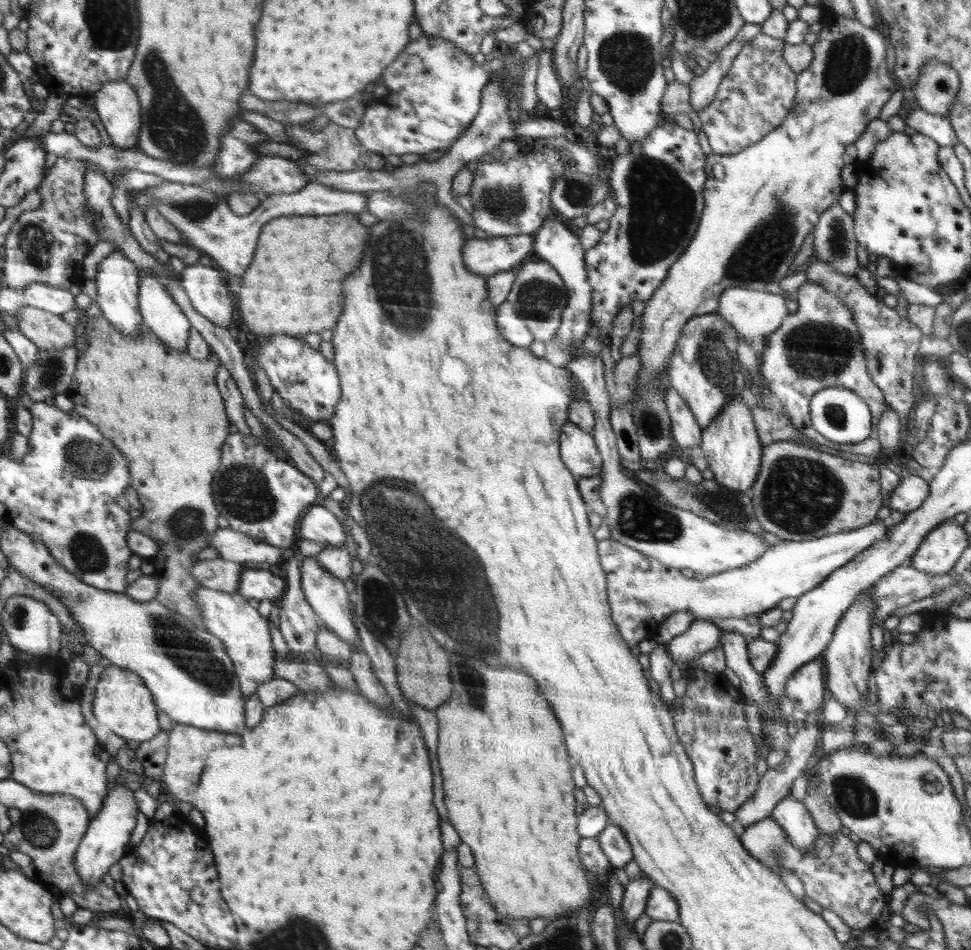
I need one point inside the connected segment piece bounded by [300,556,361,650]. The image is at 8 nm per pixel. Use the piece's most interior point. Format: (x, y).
(327, 596)

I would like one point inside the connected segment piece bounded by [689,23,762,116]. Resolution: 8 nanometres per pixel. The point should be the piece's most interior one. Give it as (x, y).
(703, 89)

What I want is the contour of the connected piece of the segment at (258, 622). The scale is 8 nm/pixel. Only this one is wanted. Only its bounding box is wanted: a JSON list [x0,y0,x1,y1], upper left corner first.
[192,587,275,700]

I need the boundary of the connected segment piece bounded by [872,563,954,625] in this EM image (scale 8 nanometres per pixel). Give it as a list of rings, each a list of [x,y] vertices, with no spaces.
[[[908,563],[898,566],[874,585],[872,595],[876,603],[876,614],[872,616],[872,624],[884,624],[898,608],[932,596],[936,590],[950,584],[954,584],[954,580],[948,574],[928,575],[911,568]]]

